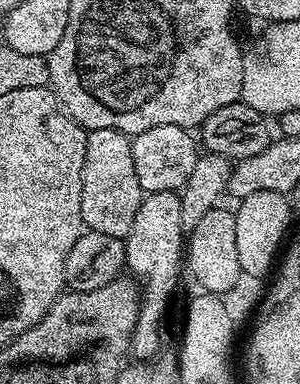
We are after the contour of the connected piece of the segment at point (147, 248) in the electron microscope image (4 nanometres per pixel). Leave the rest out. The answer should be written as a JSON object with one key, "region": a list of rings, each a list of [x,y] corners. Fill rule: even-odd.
{"region":[[[153,191],[144,194],[141,209],[133,229],[126,237],[125,264],[133,279],[139,285],[139,316],[135,331],[131,335],[130,354],[139,361],[151,361],[160,354],[163,334],[167,331],[167,302],[179,287],[179,270],[185,267],[185,232],[181,225],[181,201],[173,191]]]}

